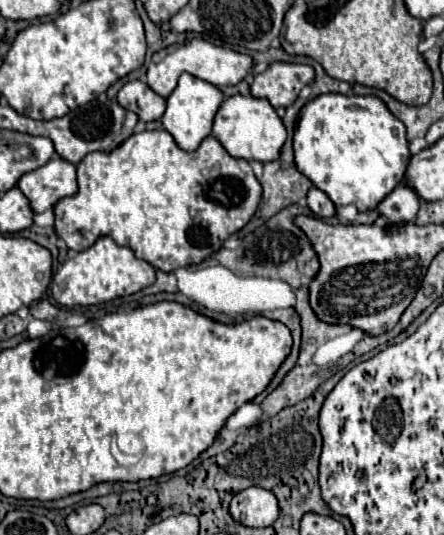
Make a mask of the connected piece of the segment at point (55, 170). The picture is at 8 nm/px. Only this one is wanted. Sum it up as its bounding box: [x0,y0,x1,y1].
[19,154,77,212]

